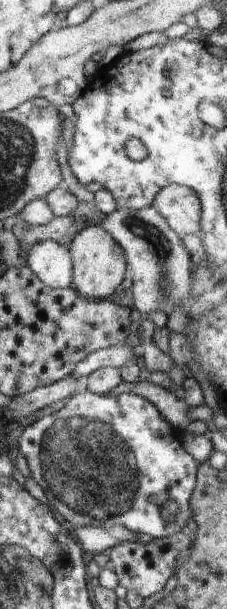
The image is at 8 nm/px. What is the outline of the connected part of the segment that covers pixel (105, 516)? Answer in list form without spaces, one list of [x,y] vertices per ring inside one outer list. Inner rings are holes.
[[[85,391],[72,395],[69,400],[66,401],[66,404],[58,409],[58,411],[42,417],[34,421],[31,425],[19,430],[18,436],[16,437],[16,444],[19,446],[19,452],[24,454],[28,461],[31,477],[36,480],[40,488],[42,488],[48,496],[48,500],[50,500],[49,506],[54,508],[58,514],[62,514],[62,518],[64,518],[66,522],[70,522],[73,527],[85,527],[90,525],[95,527],[111,527],[114,525],[122,525],[138,534],[150,534],[153,538],[162,538],[174,533],[179,533],[180,531],[186,531],[187,522],[190,520],[190,517],[192,517],[189,500],[195,489],[198,463],[184,450],[181,435],[181,429],[171,425],[153,403],[150,403],[148,399],[138,394],[122,392],[120,394],[109,393],[106,396],[93,393],[92,391]],[[168,499],[174,499],[178,503],[178,506],[180,506],[180,513],[172,524],[166,524],[164,518],[160,515],[160,507]]]

